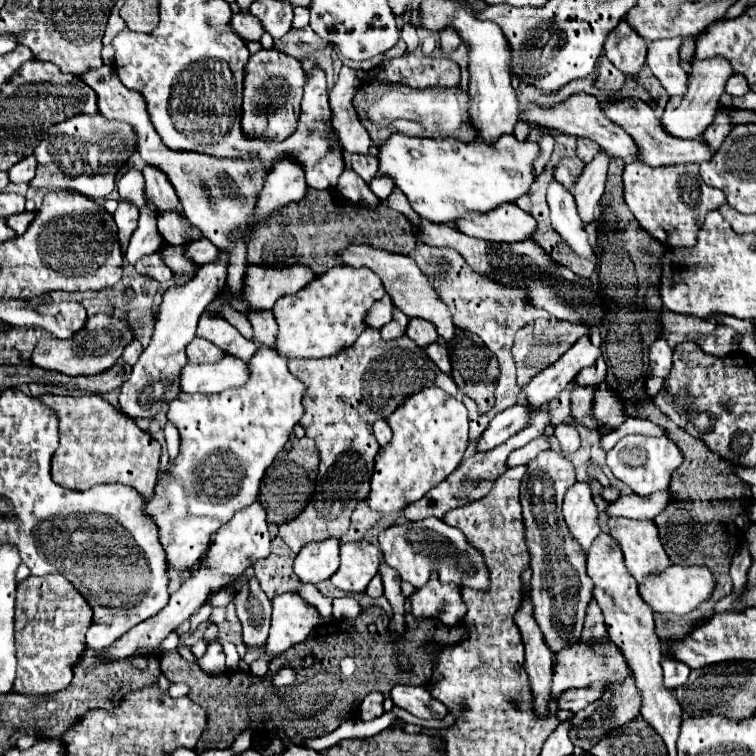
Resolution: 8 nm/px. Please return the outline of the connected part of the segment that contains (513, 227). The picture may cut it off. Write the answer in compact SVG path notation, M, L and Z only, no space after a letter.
M514 203L496 207L488 215L466 215L466 219L458 219L458 223L454 225L464 235L496 243L524 241L536 231L534 217L516 207Z

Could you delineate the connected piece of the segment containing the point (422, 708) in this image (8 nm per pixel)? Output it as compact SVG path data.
M396 685L390 693L396 707L408 711L416 719L444 719L448 715L446 705L434 699L426 687L408 687Z

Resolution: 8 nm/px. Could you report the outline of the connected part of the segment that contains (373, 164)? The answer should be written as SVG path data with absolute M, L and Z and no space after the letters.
M350 155L350 165L352 169L366 181L366 185L370 185L374 173L378 171L378 159L374 155Z

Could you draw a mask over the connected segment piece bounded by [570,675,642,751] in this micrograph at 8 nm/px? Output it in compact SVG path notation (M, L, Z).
M628 675L626 681L622 685L610 685L602 699L592 703L590 707L584 707L582 711L574 713L572 717L572 723L570 723L570 741L574 743L574 747L582 749L582 751L588 751L594 743L598 743L604 735L608 735L610 731L616 731L618 727L622 727L624 723L628 723L630 719L638 717L640 715L640 693L636 689L636 683L634 683L634 677Z

